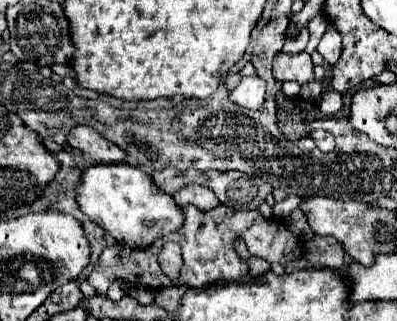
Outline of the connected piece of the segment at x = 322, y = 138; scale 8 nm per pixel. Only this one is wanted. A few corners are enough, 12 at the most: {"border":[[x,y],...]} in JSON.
{"border":[[313,131],[311,137],[319,151],[335,149],[335,137],[329,131]]}

